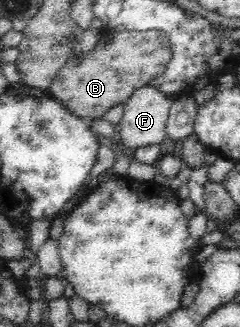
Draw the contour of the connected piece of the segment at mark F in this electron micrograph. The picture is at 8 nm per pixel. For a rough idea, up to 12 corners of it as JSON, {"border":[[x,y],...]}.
{"border":[[148,84],[123,105],[125,148],[159,144],[174,97]]}

